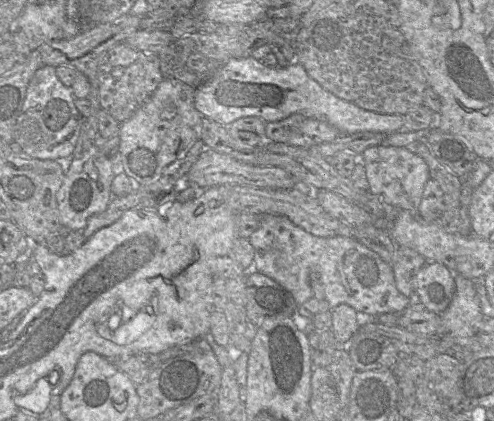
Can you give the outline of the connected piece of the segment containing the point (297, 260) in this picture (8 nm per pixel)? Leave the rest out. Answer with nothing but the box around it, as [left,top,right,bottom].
[248,215,413,316]

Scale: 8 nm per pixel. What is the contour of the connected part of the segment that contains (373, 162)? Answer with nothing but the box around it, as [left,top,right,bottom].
[360,146,430,218]

